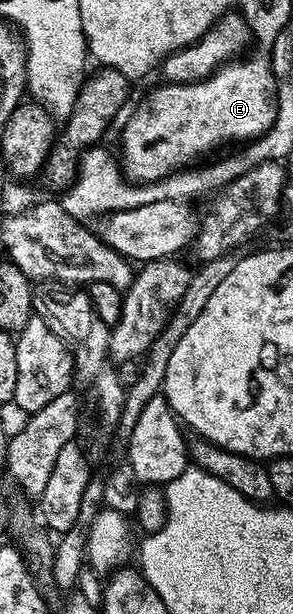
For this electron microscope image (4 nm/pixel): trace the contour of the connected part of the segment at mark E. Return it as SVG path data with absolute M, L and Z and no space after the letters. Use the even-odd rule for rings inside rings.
M253 52L227 61L203 80L195 80L191 84L160 83L155 96L149 97L128 118L127 125L123 128L121 169L126 179L136 184L152 183L202 161L206 152L211 152L222 144L238 145L240 142L257 140L266 134L269 126L273 126L273 118L277 118L277 79L275 80L275 72L271 69L270 58L263 52Z

